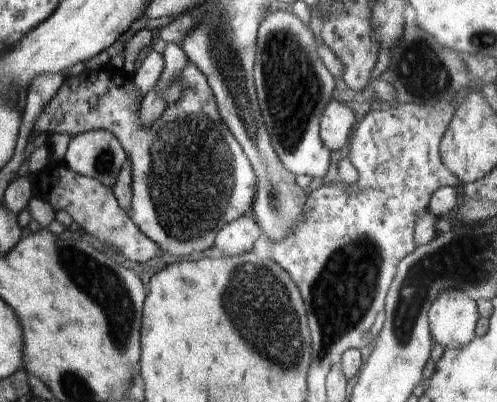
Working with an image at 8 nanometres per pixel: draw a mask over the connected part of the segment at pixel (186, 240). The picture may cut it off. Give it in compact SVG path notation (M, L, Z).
M188 63L188 66L183 70L183 76L179 78L179 82L184 82L184 92L180 100L177 100L174 104L166 107L166 110L162 113L162 116L158 120L154 120L152 124L140 124L140 102L142 101L142 95L136 88L132 78L130 78L123 70L114 70L108 65L98 70L92 70L85 68L80 74L74 76L66 76L64 84L60 87L60 90L56 92L56 96L46 104L46 108L40 112L32 133L38 131L39 134L46 133L48 135L53 134L65 134L68 133L72 137L78 136L82 133L92 132L96 130L106 130L111 132L122 145L124 152L126 152L127 158L130 158L130 164L132 164L131 172L131 189L132 189L132 203L128 208L129 217L132 222L136 224L138 230L153 242L162 250L170 255L175 256L193 256L210 248L215 242L216 235L222 228L224 228L229 222L240 218L242 215L252 215L252 204L254 204L254 196L256 196L256 178L254 178L254 170L252 170L252 164L248 160L248 156L244 154L242 145L236 142L234 135L230 132L230 129L224 124L222 118L220 118L217 102L208 84L206 76L202 74L201 70L196 68L194 63Z

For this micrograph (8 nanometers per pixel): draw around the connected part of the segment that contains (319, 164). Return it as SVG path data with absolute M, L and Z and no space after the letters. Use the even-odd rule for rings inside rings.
M274 6L262 18L262 22L258 26L258 40L256 40L254 68L252 68L252 80L254 80L256 87L260 112L272 148L276 151L286 170L292 172L296 177L310 176L312 179L322 178L328 172L330 150L326 148L320 138L319 121L324 109L333 99L337 85L335 78L318 56L317 43L315 26L306 27L294 12Z

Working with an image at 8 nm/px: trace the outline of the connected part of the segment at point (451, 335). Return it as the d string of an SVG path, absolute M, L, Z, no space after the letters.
M444 290L429 308L431 337L444 350L460 350L475 337L479 314L475 300L460 290Z

